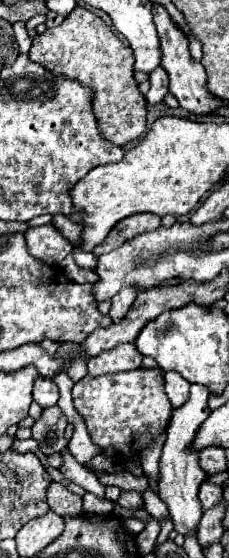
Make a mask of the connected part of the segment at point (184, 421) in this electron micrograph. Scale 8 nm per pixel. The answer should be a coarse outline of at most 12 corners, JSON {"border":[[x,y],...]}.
{"border":[[190,385],[160,457],[158,495],[182,535],[202,517],[206,479],[188,449],[208,417],[208,387]]}

